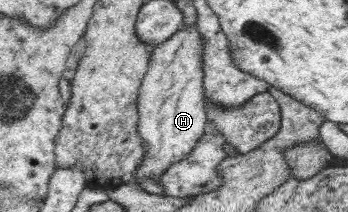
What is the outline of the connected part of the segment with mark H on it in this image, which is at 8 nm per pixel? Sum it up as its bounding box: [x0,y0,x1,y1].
[133,24,210,196]

